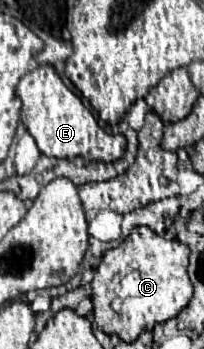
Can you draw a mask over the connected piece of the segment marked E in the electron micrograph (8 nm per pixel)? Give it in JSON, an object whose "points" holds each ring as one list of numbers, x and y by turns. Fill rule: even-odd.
{"points":[[41,65,29,71,17,87,17,95,23,101,21,117,27,131,37,141,37,147,47,157,87,157,97,161,117,161,125,153,125,137,109,135,101,129,93,113,81,103,81,99,65,87,53,65]]}

